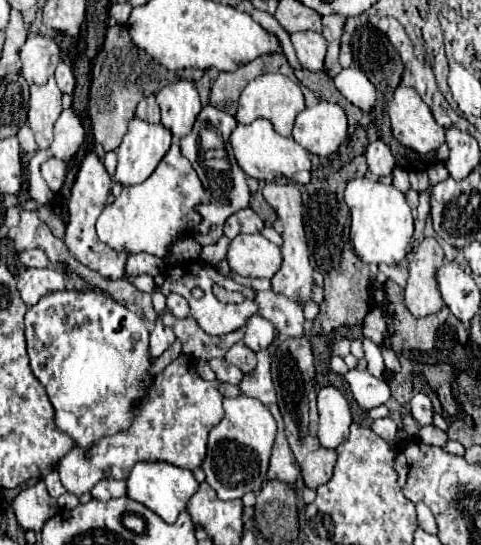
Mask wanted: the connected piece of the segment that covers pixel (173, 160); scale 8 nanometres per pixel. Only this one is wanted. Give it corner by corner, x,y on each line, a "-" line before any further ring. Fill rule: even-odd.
174,142
146,182
126,186
122,194
110,206
104,208
104,212
96,222
96,232
98,238
114,250
126,254
138,252
148,252
156,256
166,254
166,258
162,259
164,264
176,264
178,260
171,256
168,250
166,251
166,246
174,242
180,234
190,234
194,226
198,226
200,218
194,212
194,206
198,202
206,202
204,188
188,158
182,156
178,142

